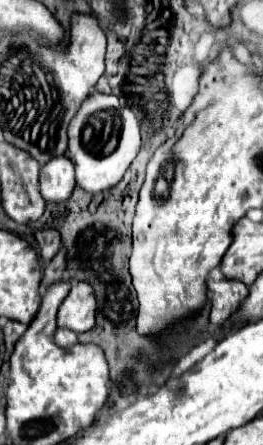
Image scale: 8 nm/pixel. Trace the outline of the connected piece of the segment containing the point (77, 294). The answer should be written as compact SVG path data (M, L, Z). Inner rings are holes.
M75 284L57 312L57 326L69 328L73 332L87 332L95 324L95 306L93 290L89 284Z

